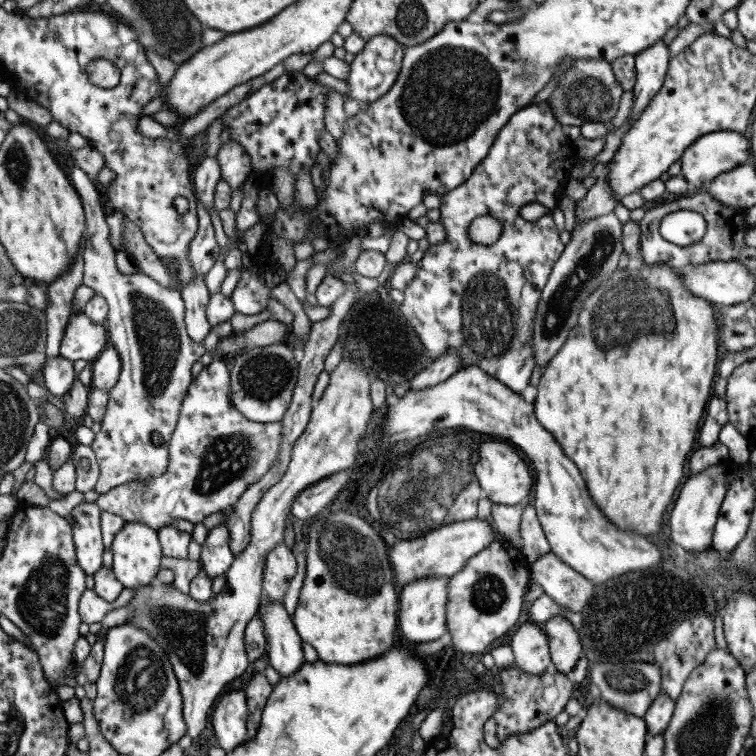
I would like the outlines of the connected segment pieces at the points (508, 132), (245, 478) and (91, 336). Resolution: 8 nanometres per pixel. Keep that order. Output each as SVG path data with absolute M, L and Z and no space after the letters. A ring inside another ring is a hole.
M541 101L539 103L530 103L521 110L515 112L509 117L509 120L499 129L495 140L491 143L487 154L483 157L483 160L471 171L468 179L460 184L457 188L451 191L443 193L440 196L440 206L438 208L440 212L439 223L443 226L445 231L445 238L443 243L429 245L423 251L423 257L416 263L416 272L414 278L411 280L409 285L403 289L403 301L398 305L403 318L410 324L413 332L415 332L420 344L425 348L425 352L429 355L429 358L437 359L439 355L442 355L447 349L457 351L459 353L462 366L473 366L479 367L483 372L486 372L489 376L496 378L500 383L503 383L507 388L510 388L513 392L519 393L527 386L529 382L529 376L533 372L535 366L532 357L531 348L531 326L533 326L533 319L535 316L535 309L540 297L541 289L544 287L544 283L549 277L551 268L559 256L561 251L564 249L564 245L561 244L558 236L558 230L555 228L555 224L552 220L552 211L557 208L558 195L561 194L563 182L568 176L565 168L565 160L562 156L559 156L559 152L563 152L563 146L570 147L569 139L563 134L561 125L555 120L555 115L552 113L551 107L548 102ZM537 203L543 206L547 212L540 219L534 222L525 222L522 220L519 211L520 209L528 204ZM481 215L493 215L493 218L499 220L501 224L501 235L495 243L490 245L483 245L473 243L467 235L467 228L473 218Z
M225 359L219 361L211 361L205 366L199 366L195 369L191 382L189 383L188 389L186 390L185 396L181 401L179 409L178 419L171 433L171 438L168 444L169 462L163 475L155 477L155 479L149 479L145 483L141 481L129 481L129 483L116 486L111 490L104 493L99 493L94 503L105 512L111 512L120 516L124 522L136 522L144 524L153 530L158 530L161 527L167 526L170 522L175 519L188 520L192 523L201 522L203 517L209 516L211 513L222 511L225 507L231 507L237 502L237 499L241 496L241 493L248 488L248 486L255 485L259 479L263 477L265 472L268 472L269 468L276 461L278 450L280 447L280 440L282 435L282 424L281 421L277 421L270 424L256 423L247 420L230 402L230 376L228 373L228 366L225 363Z
M82 312L71 315L58 348L59 356L89 363L96 359L109 343L105 325L93 323Z

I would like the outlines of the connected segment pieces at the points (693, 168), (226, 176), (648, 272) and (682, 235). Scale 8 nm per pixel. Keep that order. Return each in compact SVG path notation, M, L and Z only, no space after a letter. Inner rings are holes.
M719 130L709 132L694 140L679 158L680 160L680 176L689 184L700 186L704 182L709 182L722 172L727 172L740 164L751 162L749 141L741 132L733 132L731 130Z
M229 139L217 150L215 159L219 166L219 175L230 186L230 190L241 186L252 170L248 154L240 144Z
M665 264L641 265L639 270L617 269L583 300L577 315L577 326L569 330L564 344L544 365L532 404L535 418L547 432L553 434L552 437L563 448L565 456L573 460L573 464L581 472L581 478L585 480L589 496L593 498L597 508L601 508L601 512L609 522L619 530L633 530L637 534L655 534L659 530L659 522L665 512L665 506L671 502L671 496L683 478L685 456L695 442L697 422L704 415L705 404L710 398L709 392L712 392L712 384L717 376L715 364L717 364L718 310L719 308L707 299L699 298L689 292L682 278L675 272L671 272L671 268Z
M677 210L663 216L658 227L663 240L678 246L687 246L701 241L705 230L704 219L697 212L689 210Z

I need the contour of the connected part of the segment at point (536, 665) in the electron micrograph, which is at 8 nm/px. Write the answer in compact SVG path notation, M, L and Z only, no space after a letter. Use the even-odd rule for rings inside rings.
M520 619L513 629L509 646L514 654L513 667L521 672L538 677L550 668L547 637L541 624Z

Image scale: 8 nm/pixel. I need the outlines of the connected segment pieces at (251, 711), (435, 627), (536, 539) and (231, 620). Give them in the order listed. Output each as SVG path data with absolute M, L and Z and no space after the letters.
M255 674L249 680L244 690L246 699L246 734L247 741L253 739L260 725L261 712L267 702L272 686L269 685L264 674Z
M427 577L421 580L410 580L399 588L397 641L405 645L419 645L437 640L447 632L445 622L445 605L447 600L447 577Z
M526 502L521 503L522 513L520 516L519 534L522 540L521 555L532 563L542 554L550 551L541 525L538 523L534 507Z
M342 357L337 366L329 373L327 386L321 397L313 403L310 410L310 417L306 427L295 439L290 452L290 461L277 483L271 485L267 492L259 499L259 502L251 511L251 532L248 545L239 553L234 555L232 563L226 570L225 586L221 592L213 593L212 597L205 602L193 600L188 593L179 592L171 583L156 583L143 585L134 590L131 599L126 603L133 609L132 616L126 620L127 623L142 628L164 652L165 661L172 666L172 670L179 684L181 696L182 718L186 726L185 735L197 739L204 726L207 724L207 717L214 709L213 701L221 697L221 692L226 684L241 676L249 663L244 651L243 640L244 628L249 619L256 614L262 598L262 570L266 554L284 539L284 528L290 526L287 516L290 514L290 506L299 491L311 484L343 471L353 466L357 451L360 448L360 439L370 418L374 406L370 399L370 381L367 368L363 364L354 361L351 357Z

